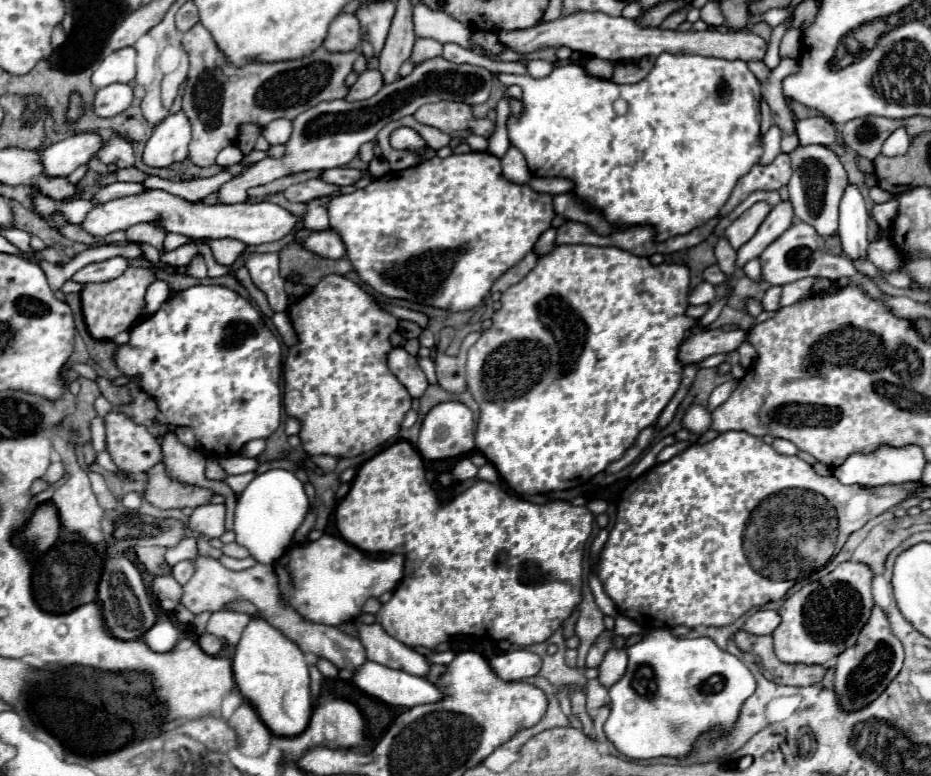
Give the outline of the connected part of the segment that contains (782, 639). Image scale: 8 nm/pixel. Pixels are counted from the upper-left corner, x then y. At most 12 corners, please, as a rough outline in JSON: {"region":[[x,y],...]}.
{"region":[[849,560],[779,608],[777,658],[827,664],[873,608],[869,566]]}

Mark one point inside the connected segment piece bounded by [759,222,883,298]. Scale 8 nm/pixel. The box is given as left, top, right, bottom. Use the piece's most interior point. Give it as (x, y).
(798, 252)

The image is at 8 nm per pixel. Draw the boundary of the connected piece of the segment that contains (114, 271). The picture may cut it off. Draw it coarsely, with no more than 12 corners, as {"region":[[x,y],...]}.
{"region":[[121,256],[89,264],[73,274],[73,282],[107,282],[125,272]]}

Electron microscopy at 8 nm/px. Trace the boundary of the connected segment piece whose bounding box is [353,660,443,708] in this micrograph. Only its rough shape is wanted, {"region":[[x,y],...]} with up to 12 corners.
{"region":[[365,660],[353,682],[393,706],[443,698],[421,676]]}

